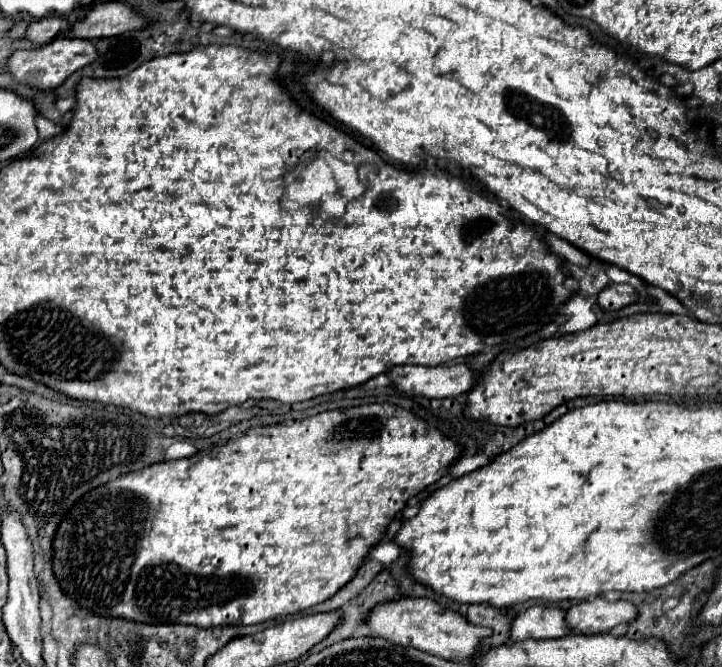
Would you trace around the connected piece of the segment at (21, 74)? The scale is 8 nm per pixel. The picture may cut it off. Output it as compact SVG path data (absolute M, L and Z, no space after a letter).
M57 37L55 41L39 47L39 49L29 49L29 51L15 51L11 59L7 61L7 71L21 83L29 83L31 87L37 89L57 89L59 85L65 83L69 75L75 71L91 65L99 57L97 47L89 39L67 39L67 37Z

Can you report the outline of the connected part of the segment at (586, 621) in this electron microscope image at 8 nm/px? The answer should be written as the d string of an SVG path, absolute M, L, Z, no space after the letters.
M593 597L577 603L567 611L567 623L573 627L573 633L593 635L607 633L621 623L629 623L637 615L637 607L629 601L607 601L603 597Z

